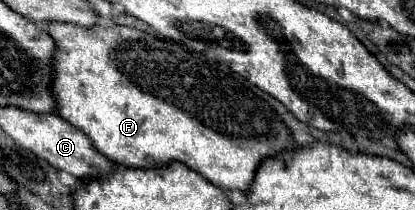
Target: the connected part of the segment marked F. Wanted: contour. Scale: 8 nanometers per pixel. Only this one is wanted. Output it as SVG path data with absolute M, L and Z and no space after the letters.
M50 22L48 26L50 36L54 38L54 42L58 44L56 52L54 52L54 98L58 104L58 116L62 116L64 120L68 120L70 124L74 124L76 128L80 128L82 132L86 132L92 140L92 144L112 162L120 164L120 166L128 166L128 168L162 168L168 166L172 162L182 162L188 168L192 168L194 172L202 174L206 180L210 180L212 184L224 188L224 190L240 190L240 192L248 192L254 180L254 174L258 170L258 166L262 164L262 160L266 160L268 156L274 156L282 150L294 150L296 142L288 130L286 134L286 124L282 122L282 118L278 116L278 112L268 104L266 98L270 98L266 92L258 90L252 82L246 82L246 78L242 78L240 74L234 74L230 68L226 68L226 76L224 76L224 64L218 64L214 60L208 60L204 52L196 52L190 50L182 44L164 40L164 38L156 38L152 34L146 34L142 30L136 28L128 28L128 26L116 26L116 28L82 28L82 26L74 26L74 24L62 24L62 22Z

